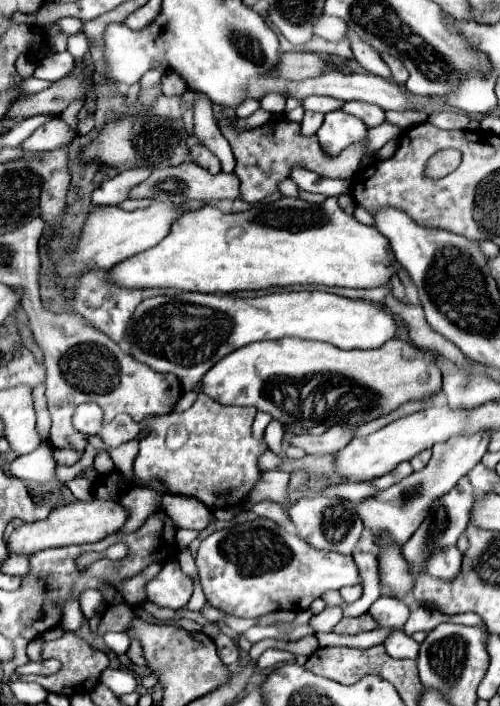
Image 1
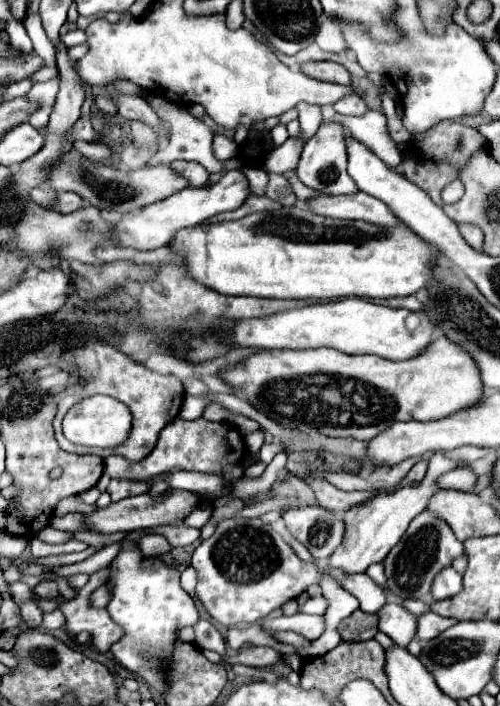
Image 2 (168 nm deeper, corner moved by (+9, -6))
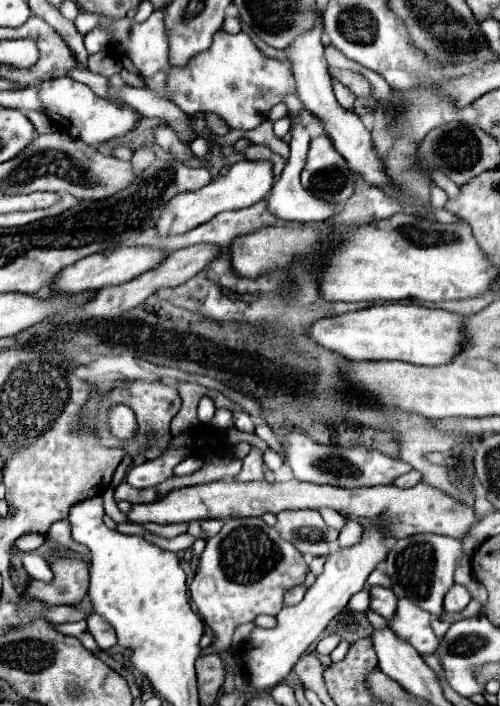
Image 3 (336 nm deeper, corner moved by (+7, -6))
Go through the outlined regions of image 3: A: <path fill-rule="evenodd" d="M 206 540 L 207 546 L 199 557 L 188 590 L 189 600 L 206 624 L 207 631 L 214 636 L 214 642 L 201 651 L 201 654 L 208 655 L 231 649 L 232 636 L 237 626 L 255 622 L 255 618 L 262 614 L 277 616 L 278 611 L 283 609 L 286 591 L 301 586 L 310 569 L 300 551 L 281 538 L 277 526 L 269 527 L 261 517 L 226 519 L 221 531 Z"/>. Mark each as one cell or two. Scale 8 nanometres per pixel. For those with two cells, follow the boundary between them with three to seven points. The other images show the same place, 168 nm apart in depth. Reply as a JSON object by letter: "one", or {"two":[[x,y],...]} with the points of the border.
{"A":"one"}

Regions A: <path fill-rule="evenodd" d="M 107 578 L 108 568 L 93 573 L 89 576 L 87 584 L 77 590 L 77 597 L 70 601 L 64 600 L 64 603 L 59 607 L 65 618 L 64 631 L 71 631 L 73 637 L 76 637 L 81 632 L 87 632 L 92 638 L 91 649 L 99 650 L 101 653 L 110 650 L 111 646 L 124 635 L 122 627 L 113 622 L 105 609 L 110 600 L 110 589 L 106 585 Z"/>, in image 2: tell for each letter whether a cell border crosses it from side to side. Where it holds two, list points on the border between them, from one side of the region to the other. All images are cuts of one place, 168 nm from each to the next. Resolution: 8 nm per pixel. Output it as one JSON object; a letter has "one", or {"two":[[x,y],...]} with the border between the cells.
{"A":{"two":[[105,584],[101,584],[88,597],[92,605],[104,608]]}}

